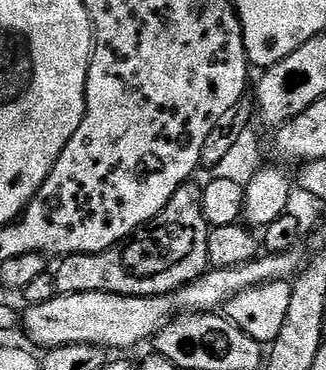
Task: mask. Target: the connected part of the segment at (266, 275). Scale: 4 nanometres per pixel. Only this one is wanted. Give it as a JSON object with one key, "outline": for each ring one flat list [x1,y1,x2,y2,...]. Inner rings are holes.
{"outline":[[298,252,289,254,266,254,251,260,248,264,240,264,231,270,207,269,202,277,195,282,190,282,187,286,181,286,178,290,173,290,171,294,157,294,151,298,133,298,123,294,105,294,104,292,80,292,79,294,58,294,48,304,36,304,26,306,20,318,21,329,26,329,26,334,35,342,42,346,43,351,55,350,61,346,71,346,72,344,88,344,89,346,100,346,107,351,130,350,133,346,138,346,141,342,149,343,154,335,159,334,163,327,177,318,179,314,208,314,218,312,225,307,227,302,242,294,245,290,253,290,256,286,265,286,268,282,284,282,293,279,295,275,303,269,304,261]]}

